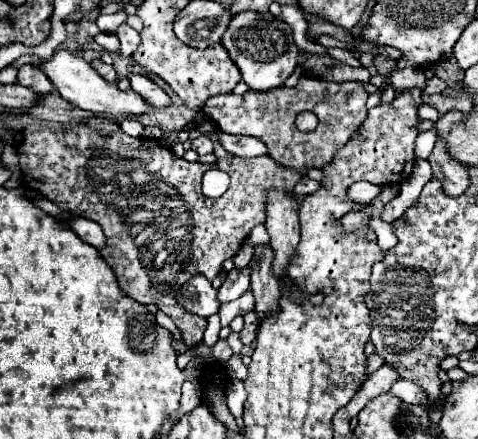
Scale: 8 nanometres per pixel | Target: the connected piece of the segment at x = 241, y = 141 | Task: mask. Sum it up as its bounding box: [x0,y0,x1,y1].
[218,135,268,157]

